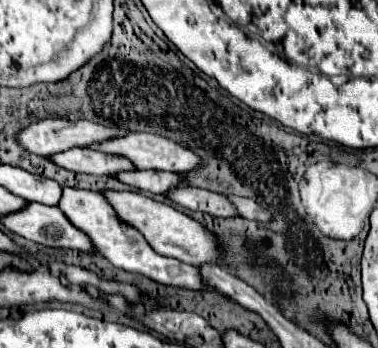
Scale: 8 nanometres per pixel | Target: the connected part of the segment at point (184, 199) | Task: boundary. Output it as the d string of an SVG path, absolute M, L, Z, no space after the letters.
M181 185L169 193L169 199L179 203L185 209L209 213L213 217L239 217L237 209L225 195L211 193L211 191L205 191L199 187Z

